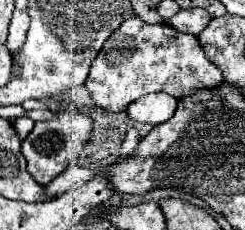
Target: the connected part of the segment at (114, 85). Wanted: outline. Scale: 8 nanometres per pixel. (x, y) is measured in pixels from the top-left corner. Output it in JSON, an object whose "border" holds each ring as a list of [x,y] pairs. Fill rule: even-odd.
{"border":[[[131,17],[121,23],[113,35],[105,41],[103,49],[91,63],[87,77],[87,91],[105,111],[125,111],[133,101],[147,93],[165,91],[173,97],[183,97],[197,87],[217,87],[221,83],[221,71],[213,67],[201,53],[195,35],[185,35],[173,27],[145,25],[139,17]]]}

